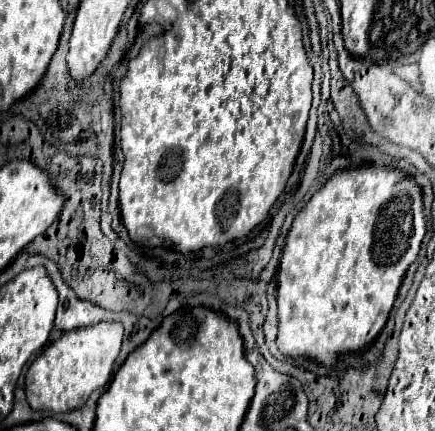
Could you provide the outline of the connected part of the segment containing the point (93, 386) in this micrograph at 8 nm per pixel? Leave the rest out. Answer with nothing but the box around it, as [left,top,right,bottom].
[26,321,122,411]

